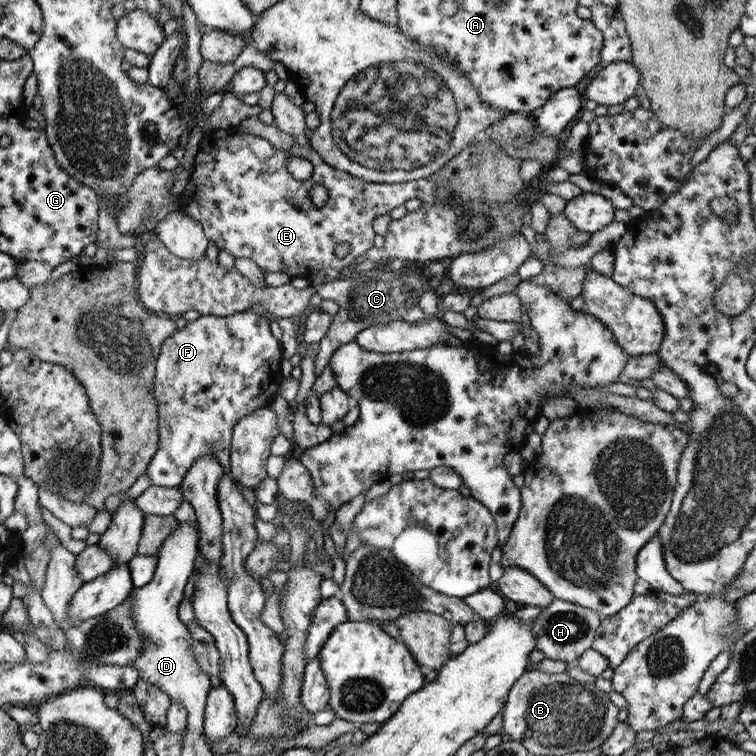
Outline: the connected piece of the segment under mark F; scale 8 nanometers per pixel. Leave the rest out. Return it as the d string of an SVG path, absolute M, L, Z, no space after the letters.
M251 310L223 317L200 315L161 343L159 354L155 359L152 390L158 412L157 450L146 469L151 485L133 502L142 513L157 514L157 516L172 515L181 504L181 493L177 487L194 460L205 453L217 457L223 473L234 482L229 463L233 425L239 418L255 409L267 406L284 380L279 376L279 363L283 359L280 342L271 335L269 324L269 320L257 316Z

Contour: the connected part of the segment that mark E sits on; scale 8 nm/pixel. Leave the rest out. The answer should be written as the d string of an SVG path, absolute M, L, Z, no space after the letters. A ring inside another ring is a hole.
M237 126L224 129L205 130L200 140L193 169L189 176L189 189L184 189L178 198L177 212L185 212L202 229L204 236L219 251L229 253L233 259L248 258L262 273L279 272L288 278L310 279L321 269L333 268L342 272L345 267L372 247L372 221L377 216L387 215L393 208L406 200L430 200L434 183L418 179L403 183L367 183L337 170L322 161L313 150L294 143L287 150L277 150L273 144L251 132L239 132ZM300 156L312 164L308 180L295 180L287 171L287 160ZM313 185L323 185L327 189L327 201L316 208L310 200L309 191ZM347 244L349 252L340 260L335 258L335 246Z

